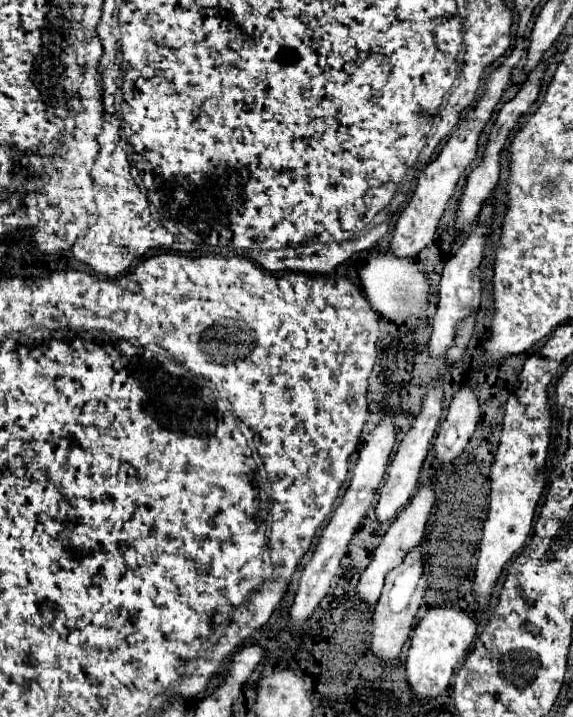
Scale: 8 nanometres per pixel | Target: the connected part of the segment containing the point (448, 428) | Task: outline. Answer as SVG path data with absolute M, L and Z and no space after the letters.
M462 388L454 396L448 408L448 416L446 420L442 420L434 440L434 454L440 464L452 464L464 452L470 436L476 430L478 420L478 400L470 388Z

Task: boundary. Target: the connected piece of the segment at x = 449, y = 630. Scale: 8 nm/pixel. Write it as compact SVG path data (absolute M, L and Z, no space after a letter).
M436 606L428 610L412 634L406 658L406 678L412 696L418 700L426 700L430 696L436 698L444 694L456 664L460 662L460 658L464 656L474 638L476 638L476 622L470 618L470 614L460 610L458 606Z

